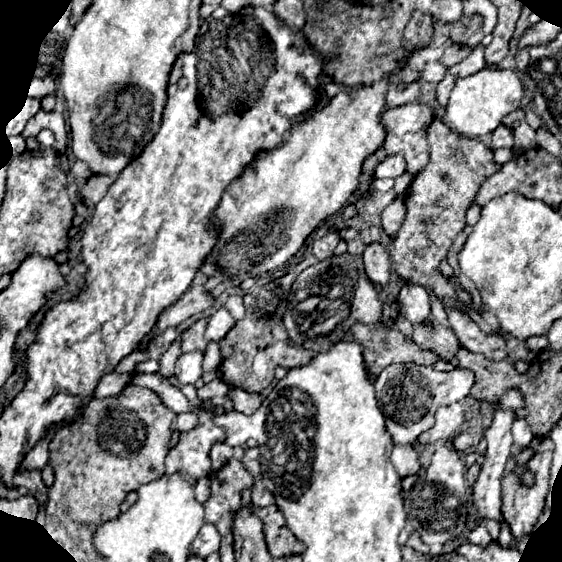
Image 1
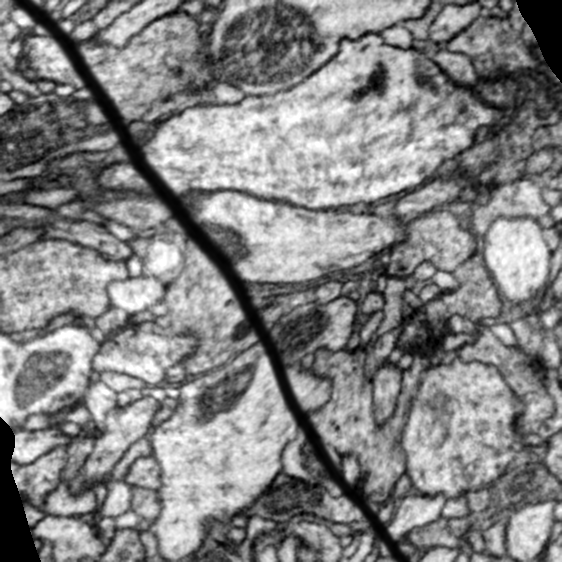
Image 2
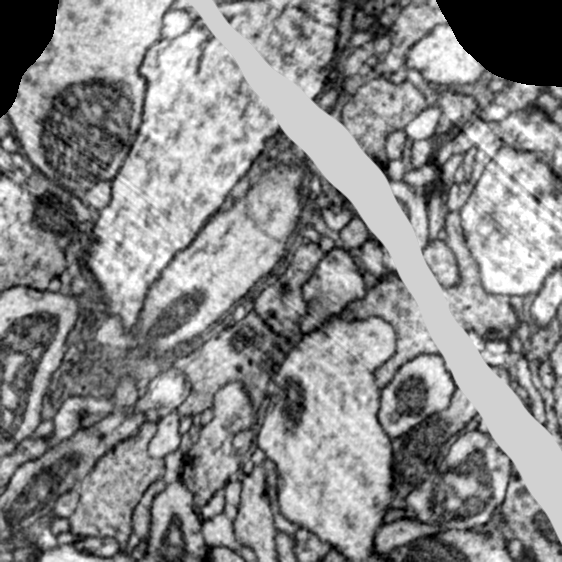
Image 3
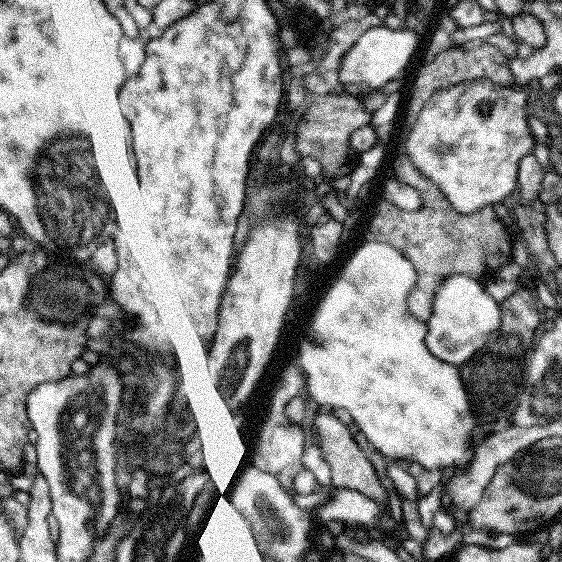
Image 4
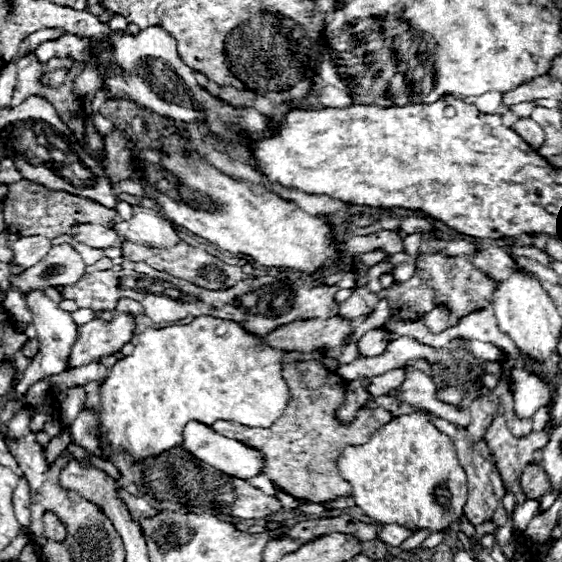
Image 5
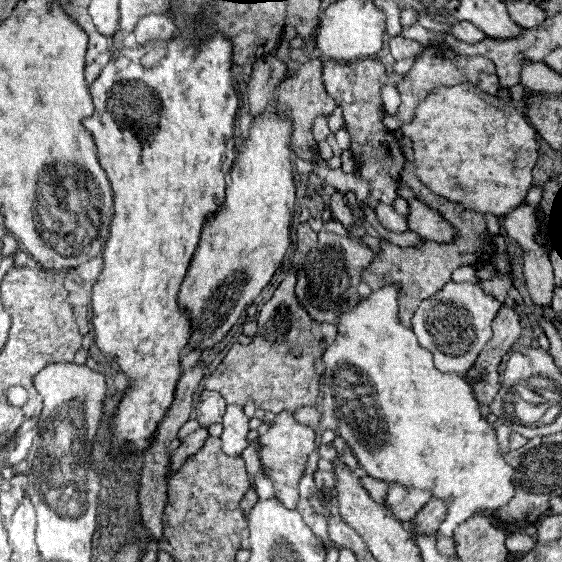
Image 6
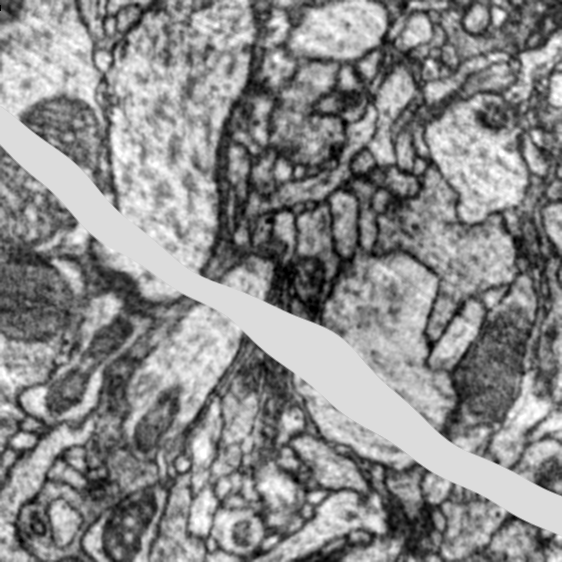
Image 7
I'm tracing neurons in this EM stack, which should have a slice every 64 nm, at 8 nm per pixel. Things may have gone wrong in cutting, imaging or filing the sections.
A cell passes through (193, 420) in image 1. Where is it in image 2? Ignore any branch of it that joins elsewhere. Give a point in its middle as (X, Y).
(114, 319)

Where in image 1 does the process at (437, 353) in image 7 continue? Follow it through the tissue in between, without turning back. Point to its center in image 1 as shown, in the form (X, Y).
(410, 396)

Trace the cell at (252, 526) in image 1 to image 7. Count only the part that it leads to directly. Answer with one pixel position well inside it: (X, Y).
(336, 469)

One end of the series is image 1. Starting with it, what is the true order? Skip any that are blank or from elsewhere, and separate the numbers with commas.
1, 6, 2, 3, 4, 5, 7

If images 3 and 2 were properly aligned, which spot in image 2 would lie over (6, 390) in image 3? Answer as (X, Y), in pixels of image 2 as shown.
(37, 138)

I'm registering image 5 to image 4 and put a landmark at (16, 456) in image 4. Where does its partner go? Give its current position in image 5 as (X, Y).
(116, 4)

